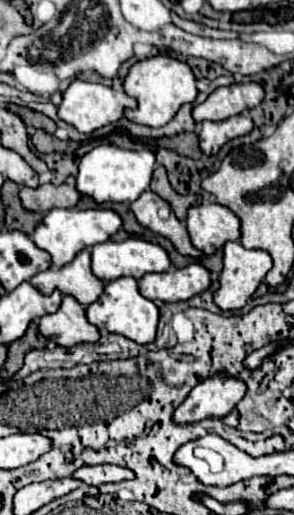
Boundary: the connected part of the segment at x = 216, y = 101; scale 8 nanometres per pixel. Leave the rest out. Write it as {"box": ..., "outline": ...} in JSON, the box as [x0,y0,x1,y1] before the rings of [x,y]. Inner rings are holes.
{"box":[192,83,264,121],"outline":[[[234,83],[216,89],[202,105],[192,111],[194,121],[224,121],[240,115],[246,109],[254,109],[264,99],[264,87],[258,83]]]}

